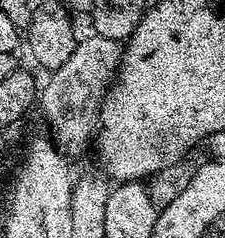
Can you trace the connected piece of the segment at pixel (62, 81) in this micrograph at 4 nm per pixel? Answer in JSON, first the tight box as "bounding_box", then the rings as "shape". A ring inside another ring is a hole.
{"bounding_box":[38,32,122,157],"shape":[[[95,32],[89,35],[77,41],[74,52],[65,64],[45,77],[47,80],[45,84],[43,81],[38,96],[38,106],[44,112],[53,145],[69,157],[80,155],[87,145],[91,145],[99,129],[103,97],[115,81],[122,53],[121,45],[109,37]]]}

